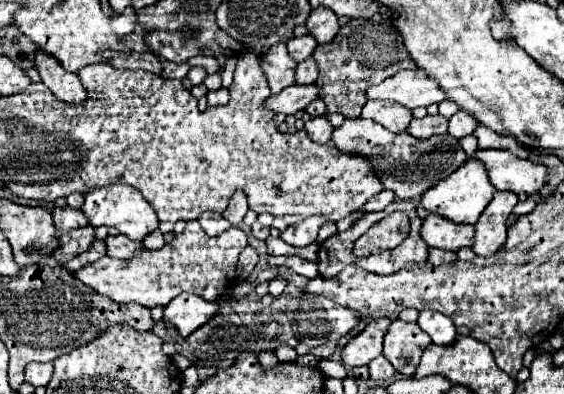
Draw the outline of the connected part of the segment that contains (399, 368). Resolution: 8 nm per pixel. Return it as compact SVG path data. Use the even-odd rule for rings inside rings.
M394 320L384 336L384 356L398 374L414 376L424 348L430 344L430 336L420 330L418 324Z

